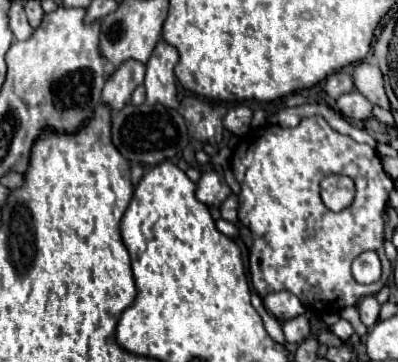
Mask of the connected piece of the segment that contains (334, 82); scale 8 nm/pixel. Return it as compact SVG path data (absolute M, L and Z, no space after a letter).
M335 71L335 73L331 73L331 75L327 77L323 89L325 89L325 93L327 93L329 97L337 99L339 95L353 91L355 85L351 83L351 75L349 75L347 71Z

